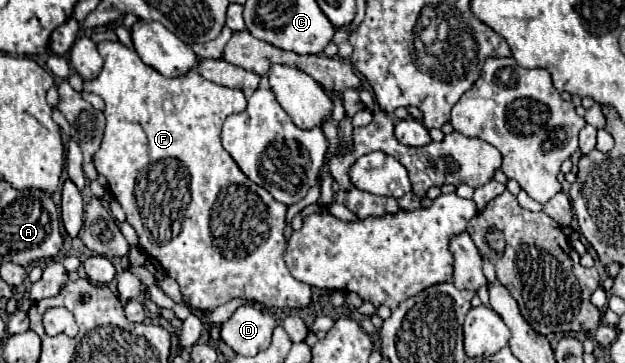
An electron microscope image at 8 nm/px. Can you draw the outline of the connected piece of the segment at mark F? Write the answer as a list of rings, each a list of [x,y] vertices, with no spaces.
[[[102,41],[102,43],[98,43],[98,51],[100,51],[100,55],[104,59],[104,67],[102,67],[102,71],[100,71],[100,75],[96,79],[86,79],[84,85],[82,85],[82,91],[96,93],[106,103],[106,109],[104,109],[106,129],[104,129],[102,147],[94,155],[94,165],[96,165],[98,173],[106,177],[110,193],[122,205],[122,209],[126,213],[126,221],[134,227],[134,231],[138,235],[138,245],[144,249],[144,253],[150,259],[154,259],[154,261],[160,263],[160,267],[164,269],[164,273],[168,277],[172,277],[172,279],[178,281],[184,303],[186,305],[192,305],[196,309],[204,309],[204,311],[210,311],[210,309],[214,309],[214,307],[218,307],[222,303],[228,303],[232,299],[250,299],[250,301],[262,303],[268,309],[272,309],[272,307],[290,307],[290,309],[302,309],[302,307],[306,307],[310,303],[312,291],[310,291],[310,287],[306,283],[300,283],[300,281],[296,281],[290,275],[290,271],[288,271],[288,267],[284,263],[284,257],[282,257],[282,253],[286,249],[286,237],[284,237],[286,205],[274,201],[272,195],[264,187],[252,183],[238,169],[238,165],[234,163],[234,159],[230,157],[230,153],[220,143],[220,129],[222,129],[224,119],[228,115],[232,115],[232,113],[240,113],[240,111],[246,109],[246,97],[244,97],[244,93],[238,91],[238,89],[230,89],[230,87],[216,85],[216,83],[204,79],[198,71],[190,71],[188,75],[174,77],[174,79],[162,77],[156,69],[144,65],[142,59],[136,55],[134,49],[128,49],[122,43],[118,43],[118,41]]]

